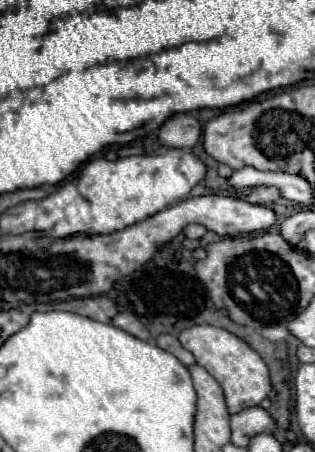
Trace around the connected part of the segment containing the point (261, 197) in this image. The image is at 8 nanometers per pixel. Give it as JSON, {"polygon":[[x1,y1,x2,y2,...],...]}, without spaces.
{"polygon":[[259,186,255,188,249,196,247,196,247,202,251,204,269,204,269,202,275,202,281,198,281,190,279,188,273,188,273,186]]}

